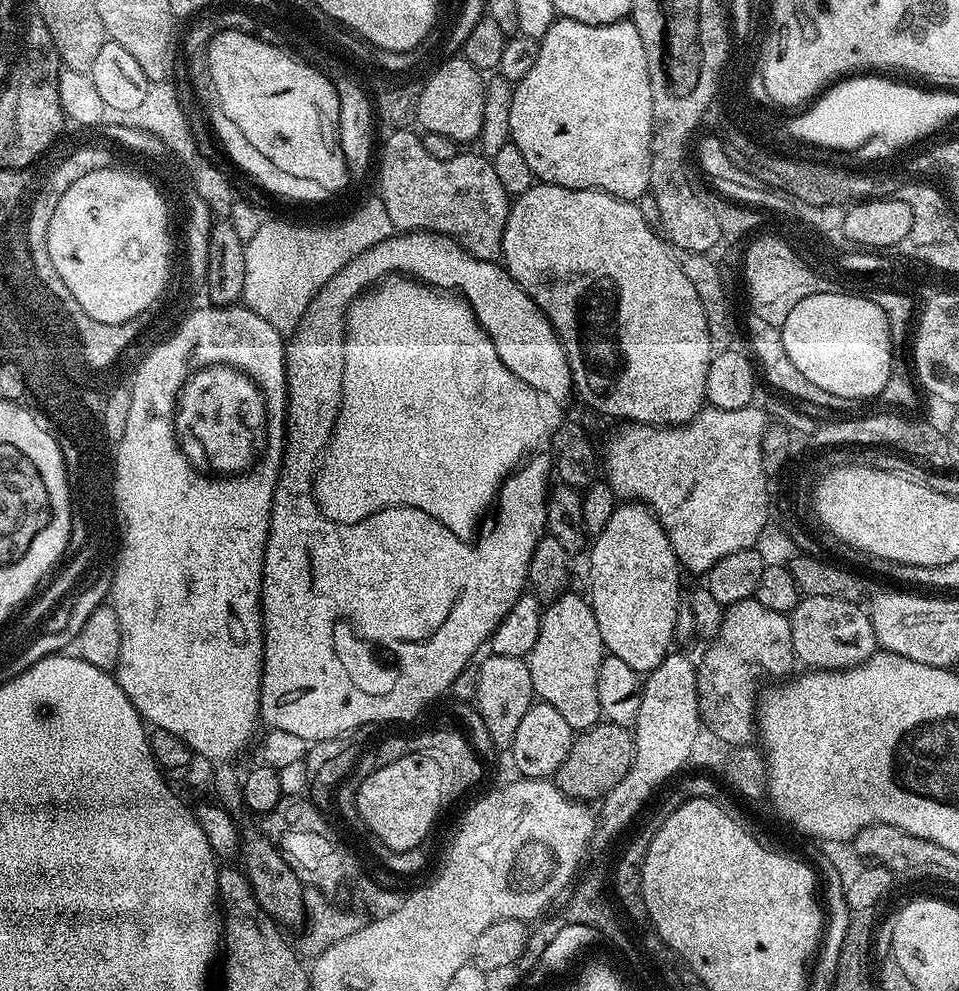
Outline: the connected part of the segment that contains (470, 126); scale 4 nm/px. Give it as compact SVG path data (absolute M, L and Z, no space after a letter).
M448 58L444 65L436 68L435 80L423 81L421 97L418 98L419 127L424 132L446 134L446 138L454 138L457 142L475 141L482 130L482 114L484 113L484 90L486 80L469 60Z

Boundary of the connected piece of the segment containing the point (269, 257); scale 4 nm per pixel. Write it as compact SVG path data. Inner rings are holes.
M372 198L365 204L358 205L345 220L340 220L337 224L328 224L325 228L311 228L308 224L287 224L284 220L265 219L264 223L258 227L254 238L250 238L244 245L243 303L250 310L254 310L254 314L266 318L266 322L270 322L270 326L274 326L274 330L278 330L281 334L291 334L302 322L302 318L306 314L310 302L318 294L318 290L322 290L322 286L326 286L326 282L330 282L330 278L334 278L334 274L338 274L338 270L342 270L342 266L346 266L346 262L358 258L358 254L378 246L378 242L382 242L392 235L394 235L394 229L390 222L390 214L386 214L386 206L379 198Z

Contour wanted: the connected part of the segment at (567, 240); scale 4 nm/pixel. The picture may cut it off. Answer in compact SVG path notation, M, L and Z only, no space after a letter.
M533 183L526 194L515 197L508 210L508 221L502 238L500 256L502 266L526 290L529 298L544 312L544 317L552 324L556 337L562 342L568 365L572 371L575 391L592 408L605 412L608 416L617 416L620 422L650 424L653 426L679 426L689 424L705 407L708 394L708 367L714 351L710 330L706 322L706 310L698 290L694 290L690 278L682 274L682 266L676 261L676 252L661 237L656 237L657 229L642 218L639 203L611 196L609 192L599 192L597 188L567 188L557 184Z

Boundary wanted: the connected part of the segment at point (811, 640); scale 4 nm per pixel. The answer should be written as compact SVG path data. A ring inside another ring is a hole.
M804 596L798 603L796 609L790 613L792 621L792 641L794 642L794 650L796 651L796 659L803 667L808 670L827 670L829 672L839 672L845 668L856 668L862 662L866 662L871 658L873 652L877 651L876 635L874 634L874 626L872 620L863 607L859 608L859 603L843 600L842 598L826 598L825 596Z

